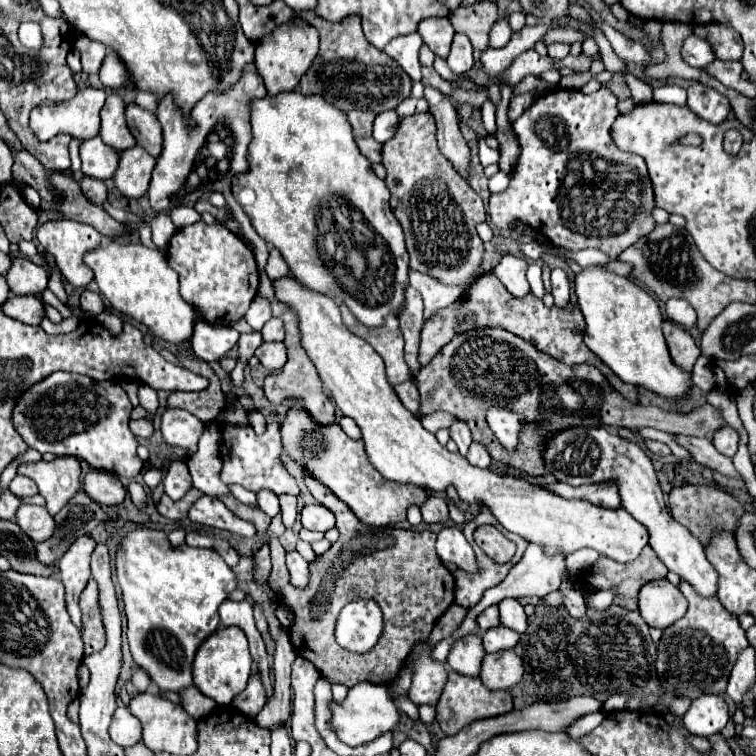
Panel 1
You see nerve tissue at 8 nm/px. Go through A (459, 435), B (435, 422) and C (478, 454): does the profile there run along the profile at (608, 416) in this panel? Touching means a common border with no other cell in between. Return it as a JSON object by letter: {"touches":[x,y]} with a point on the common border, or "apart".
{"A":{"touches":[468,427]},"B":{"touches":[442,411]},"C":{"touches":[486,447]}}

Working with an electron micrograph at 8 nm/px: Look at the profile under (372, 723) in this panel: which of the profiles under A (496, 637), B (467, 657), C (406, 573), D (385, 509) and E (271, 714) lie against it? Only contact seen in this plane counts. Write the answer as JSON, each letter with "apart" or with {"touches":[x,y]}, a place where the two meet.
{"A":"apart","B":"apart","C":{"touches":[368,681]},"D":"apart","E":"apart"}

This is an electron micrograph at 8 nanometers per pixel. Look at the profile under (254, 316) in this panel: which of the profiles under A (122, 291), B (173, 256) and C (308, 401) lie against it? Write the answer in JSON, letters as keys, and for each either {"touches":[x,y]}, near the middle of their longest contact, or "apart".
{"A":"apart","B":{"touches":[249,306]},"C":{"touches":[268,301]}}

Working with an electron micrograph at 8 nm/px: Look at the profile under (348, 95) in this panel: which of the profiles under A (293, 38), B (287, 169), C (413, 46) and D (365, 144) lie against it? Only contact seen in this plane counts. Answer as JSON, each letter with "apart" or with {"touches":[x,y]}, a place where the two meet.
{"A":{"touches":[318,47]},"B":{"touches":[325,98]},"C":{"touches":[398,65]},"D":"apart"}

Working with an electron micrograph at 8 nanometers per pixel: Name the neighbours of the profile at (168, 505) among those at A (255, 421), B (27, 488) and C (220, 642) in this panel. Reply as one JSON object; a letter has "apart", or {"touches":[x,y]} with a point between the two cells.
{"A":"apart","B":"apart","C":"apart"}

